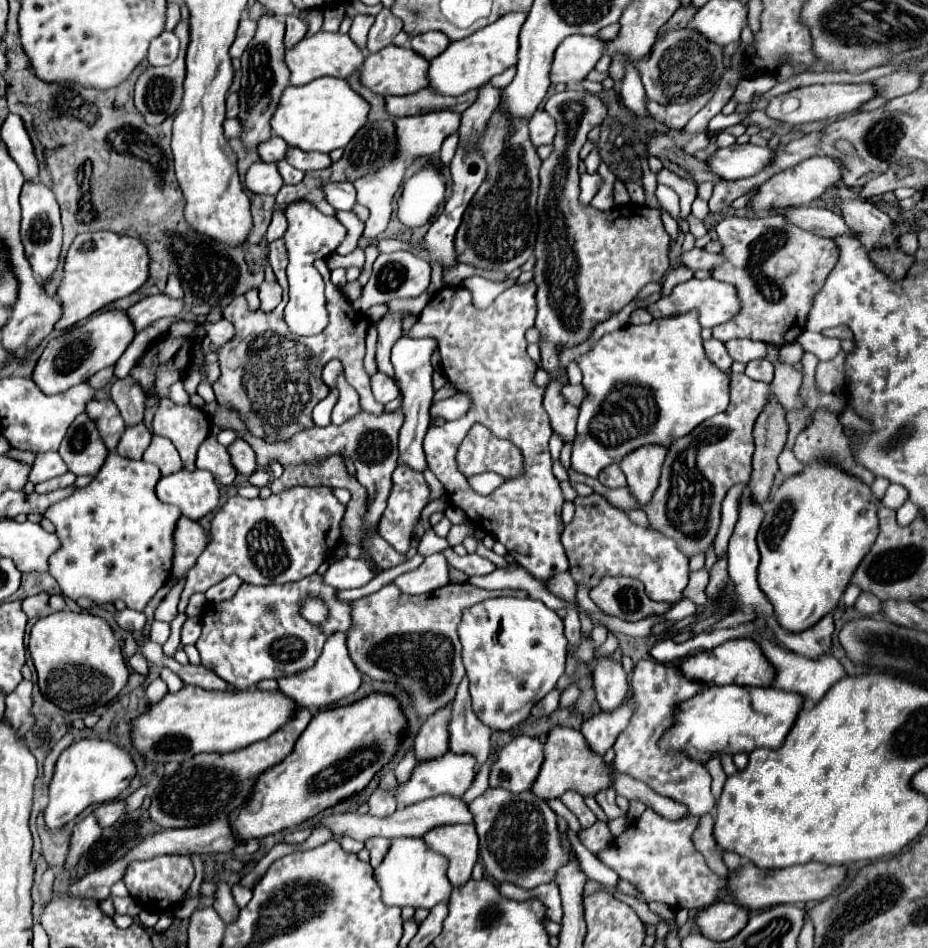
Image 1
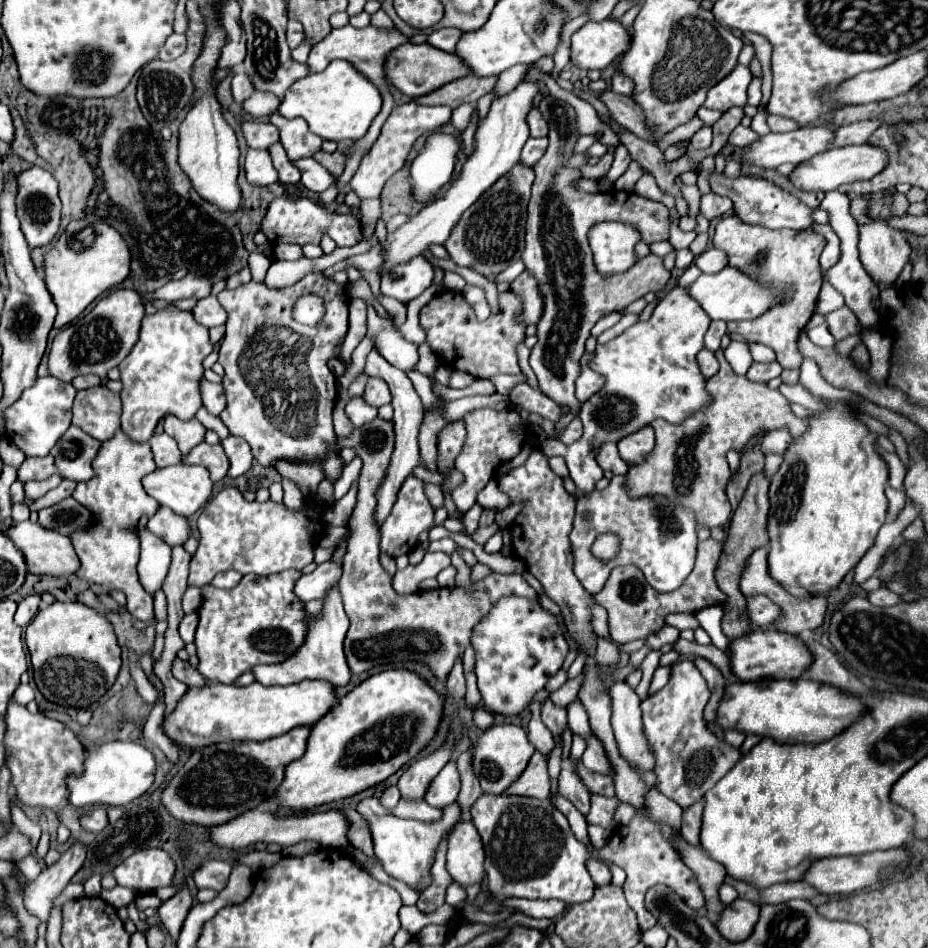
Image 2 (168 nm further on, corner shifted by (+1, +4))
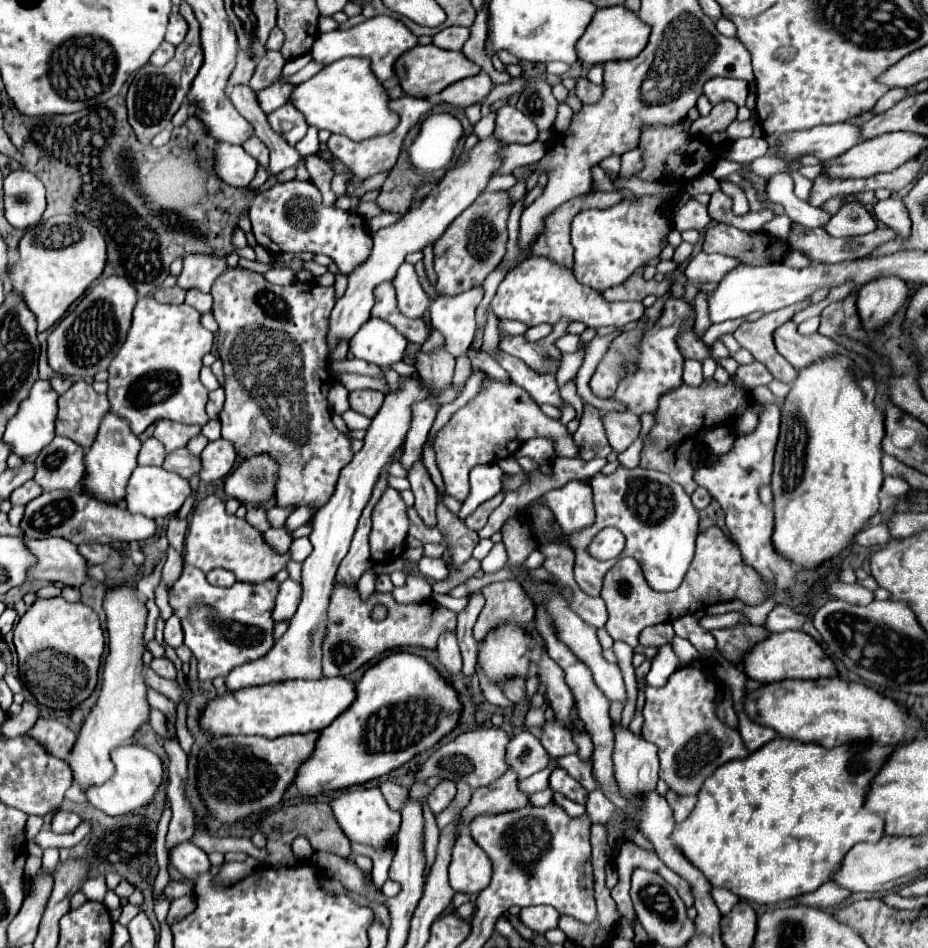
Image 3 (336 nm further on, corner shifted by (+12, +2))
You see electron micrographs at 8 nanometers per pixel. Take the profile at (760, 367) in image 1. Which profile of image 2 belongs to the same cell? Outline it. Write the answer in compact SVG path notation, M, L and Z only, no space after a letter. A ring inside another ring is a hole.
M754 362L748 370L748 378L754 380L754 382L768 382L776 376L782 374L782 366L778 362L768 362L768 364L762 364L762 362Z

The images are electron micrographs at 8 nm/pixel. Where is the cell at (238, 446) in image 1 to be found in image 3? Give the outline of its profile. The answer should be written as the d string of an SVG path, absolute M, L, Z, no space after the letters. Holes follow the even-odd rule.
M215 440L215 442L209 442L205 446L205 450L201 452L201 480L203 482L215 482L215 480L221 480L225 478L233 464L235 464L235 448L229 440Z

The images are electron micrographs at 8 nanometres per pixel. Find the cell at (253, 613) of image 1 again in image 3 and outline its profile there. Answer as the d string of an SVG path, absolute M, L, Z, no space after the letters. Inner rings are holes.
M183 566L179 580L169 588L169 606L173 614L181 618L185 644L197 658L199 680L213 680L227 676L235 666L265 656L273 640L273 606L279 584L275 580L263 584L235 582L231 588L211 586L201 570L195 566Z

